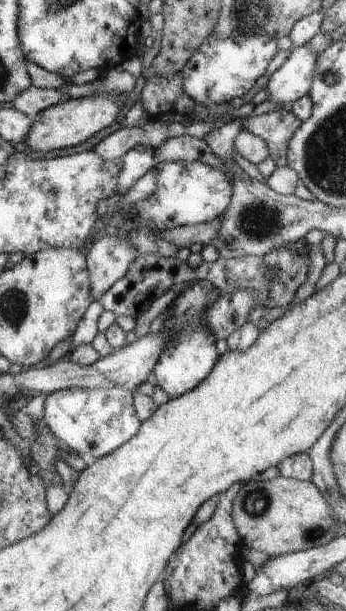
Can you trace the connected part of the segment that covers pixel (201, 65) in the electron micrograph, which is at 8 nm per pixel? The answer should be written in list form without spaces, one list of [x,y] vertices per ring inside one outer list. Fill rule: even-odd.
[[[210,34],[179,71],[181,88],[186,95],[203,106],[226,104],[234,97],[242,97],[260,76],[265,77],[268,64],[278,53],[278,39],[266,34],[254,34],[249,38],[244,34],[227,38]]]

